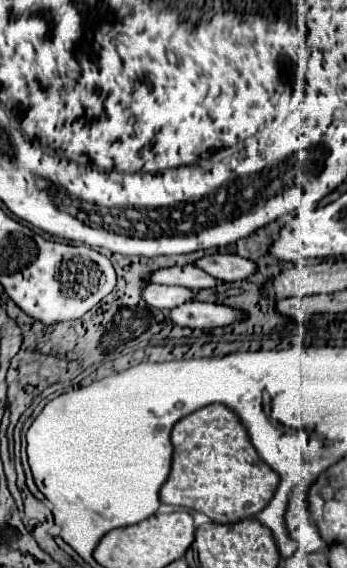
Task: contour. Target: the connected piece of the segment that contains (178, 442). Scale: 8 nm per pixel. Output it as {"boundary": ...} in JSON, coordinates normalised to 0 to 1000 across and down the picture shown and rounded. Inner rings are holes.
{"boundary":[[[588,715],[496,754],[496,824],[461,859],[461,884],[582,901],[622,923],[669,923],[738,908],[790,873],[795,831],[749,810],[686,732],[640,715]]]}

